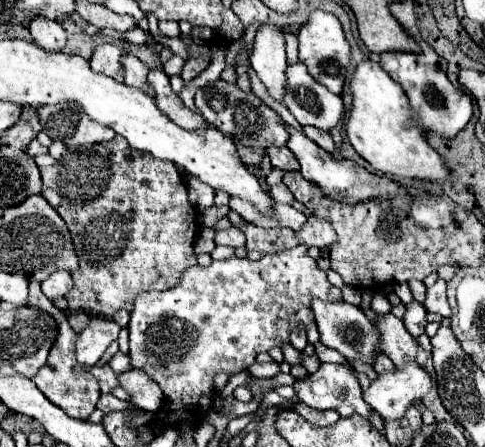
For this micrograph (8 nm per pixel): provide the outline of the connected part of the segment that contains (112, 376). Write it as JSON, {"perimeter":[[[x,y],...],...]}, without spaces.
{"perimeter":[[[105,363],[105,365],[93,365],[85,369],[97,378],[102,393],[110,393],[113,387],[119,385],[117,383],[117,373],[109,367],[109,363]]]}

